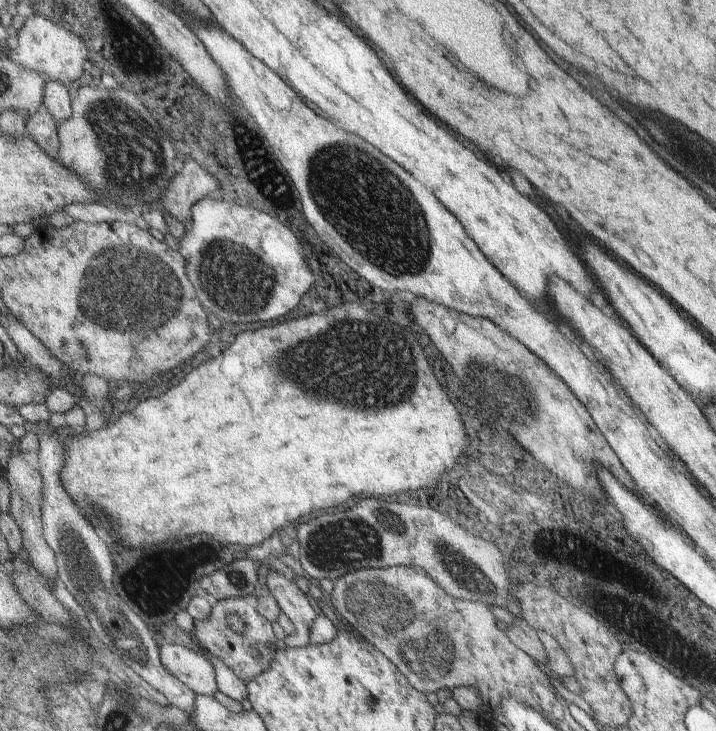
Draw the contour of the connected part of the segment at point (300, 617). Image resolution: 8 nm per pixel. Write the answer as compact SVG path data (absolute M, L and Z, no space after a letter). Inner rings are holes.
M272 571L268 575L268 587L271 593L276 596L281 610L286 613L294 623L296 630L292 636L292 646L306 647L312 646L312 626L318 618L318 612L314 604L310 602L310 596L298 586L298 579L290 580L282 572Z

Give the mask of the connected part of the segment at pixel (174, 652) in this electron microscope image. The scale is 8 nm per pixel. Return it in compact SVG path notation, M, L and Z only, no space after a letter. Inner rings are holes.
M165 642L161 652L162 661L170 673L198 695L213 696L218 692L216 668L202 652L172 642Z

